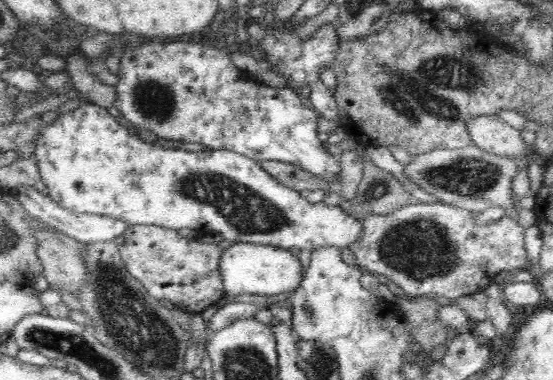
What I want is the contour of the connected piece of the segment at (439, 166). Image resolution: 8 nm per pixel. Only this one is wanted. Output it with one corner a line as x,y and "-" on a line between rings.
476,145
462,150
435,150
429,154
413,156
411,163
404,166
404,173
414,183
445,204
457,206
472,214
497,207
503,209
503,217
516,220
520,218
513,191
513,177
517,171
514,160
493,155

